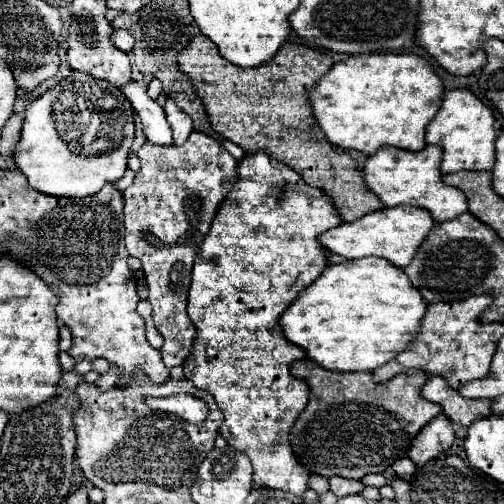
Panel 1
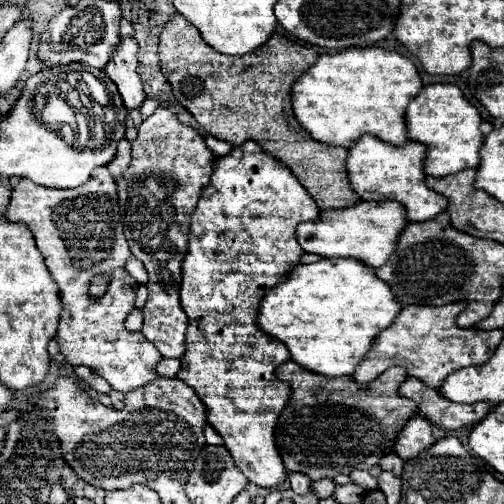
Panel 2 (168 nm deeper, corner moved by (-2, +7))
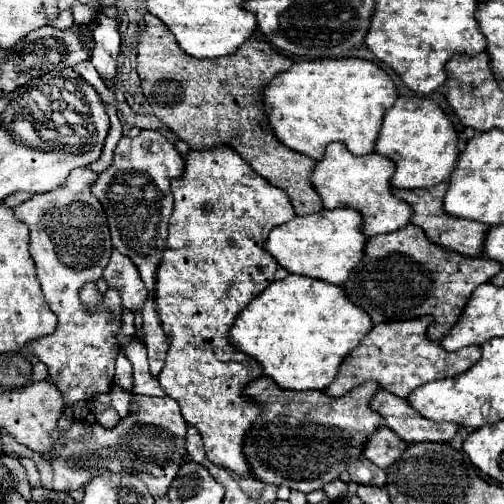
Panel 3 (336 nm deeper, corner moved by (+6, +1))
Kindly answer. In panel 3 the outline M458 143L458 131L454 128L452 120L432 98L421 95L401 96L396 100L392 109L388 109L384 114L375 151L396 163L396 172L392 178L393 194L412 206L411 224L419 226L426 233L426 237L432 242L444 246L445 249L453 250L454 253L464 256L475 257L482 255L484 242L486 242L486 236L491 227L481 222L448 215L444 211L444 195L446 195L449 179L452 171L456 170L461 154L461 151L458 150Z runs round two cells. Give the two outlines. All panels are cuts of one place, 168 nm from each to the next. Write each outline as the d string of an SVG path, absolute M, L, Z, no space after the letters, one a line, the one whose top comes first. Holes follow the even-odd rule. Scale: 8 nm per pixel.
M421 95L401 96L396 100L392 109L388 109L384 114L375 151L396 163L392 187L397 189L431 188L449 181L452 171L456 170L461 154L461 151L458 150L458 143L458 131L454 128L452 120L432 98Z
M449 181L442 182L440 185L432 186L431 188L397 189L393 187L393 194L404 200L404 202L408 202L409 206L412 206L413 215L411 224L419 226L420 229L424 230L426 237L432 242L464 256L480 256L484 251L484 242L486 242L486 236L491 227L481 222L448 215L444 211L443 201L444 195L446 195L446 191L448 190L448 185Z

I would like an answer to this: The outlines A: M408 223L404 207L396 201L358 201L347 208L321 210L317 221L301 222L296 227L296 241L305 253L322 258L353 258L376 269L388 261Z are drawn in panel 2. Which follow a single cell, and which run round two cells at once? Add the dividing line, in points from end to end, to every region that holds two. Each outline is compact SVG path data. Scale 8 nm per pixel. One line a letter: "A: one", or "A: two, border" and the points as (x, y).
A: one

